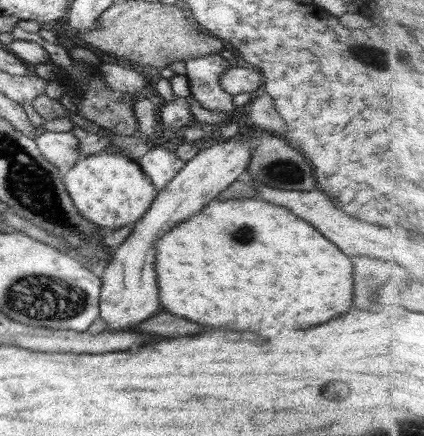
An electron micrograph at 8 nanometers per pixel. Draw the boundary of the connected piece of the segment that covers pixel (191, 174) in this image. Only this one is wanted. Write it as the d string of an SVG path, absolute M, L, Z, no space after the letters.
M229 141L200 149L194 158L185 161L178 174L156 193L146 214L136 222L125 241L111 252L111 259L103 270L99 298L99 316L107 325L106 331L130 331L148 320L160 308L158 280L154 272L154 246L158 238L177 224L200 212L236 179L246 176L251 146L242 141Z

